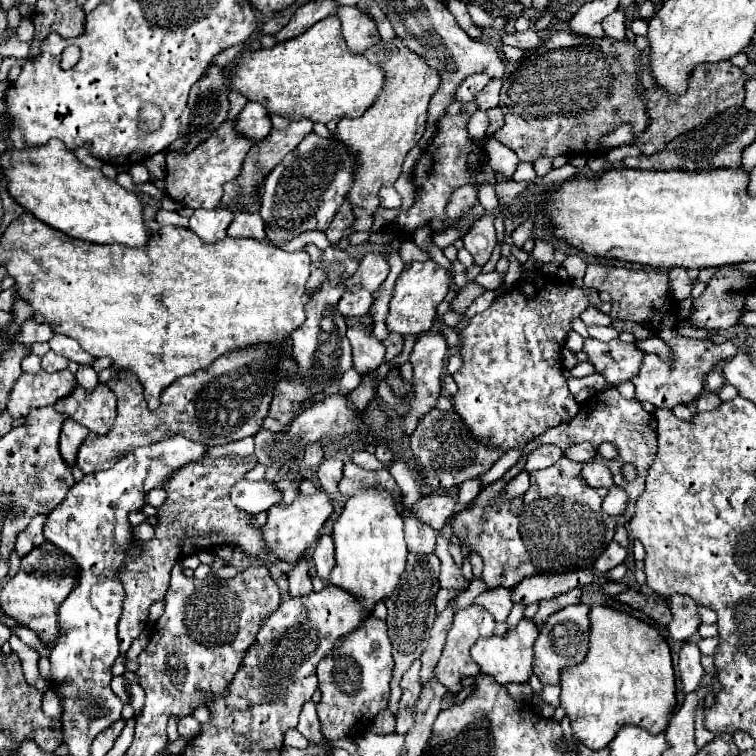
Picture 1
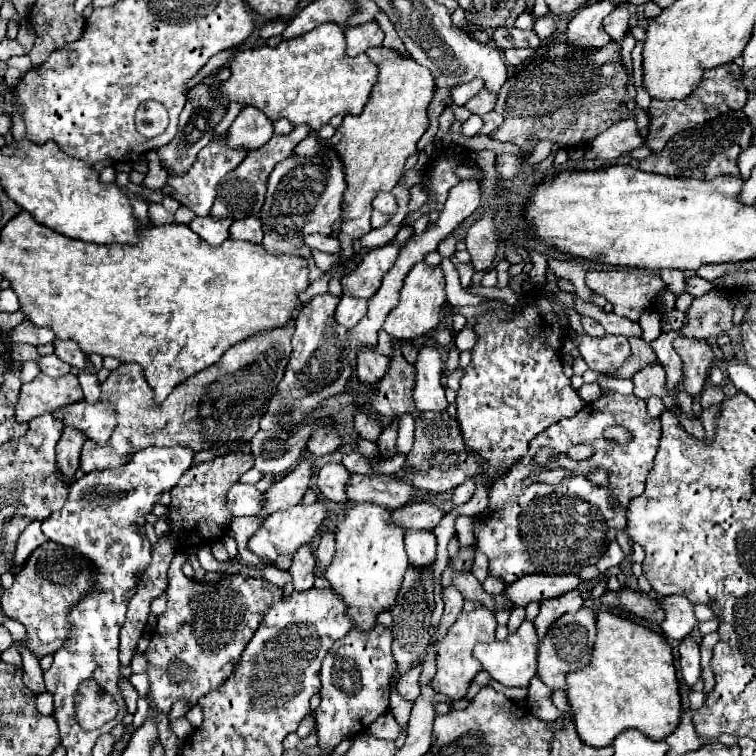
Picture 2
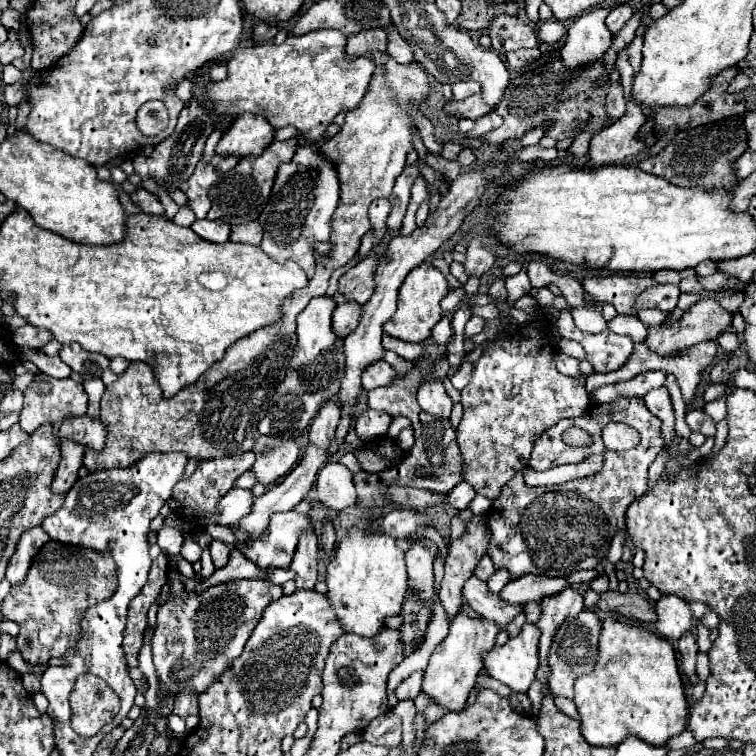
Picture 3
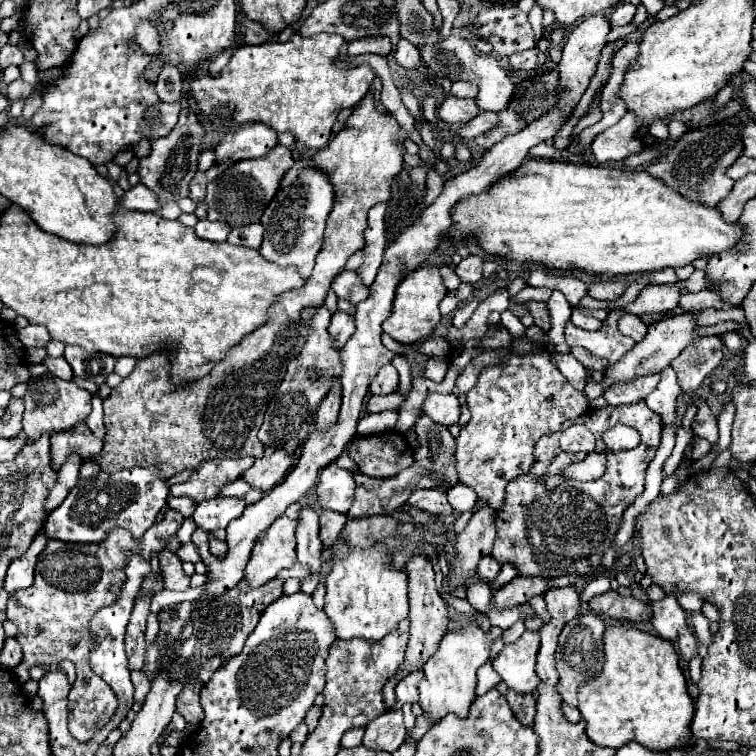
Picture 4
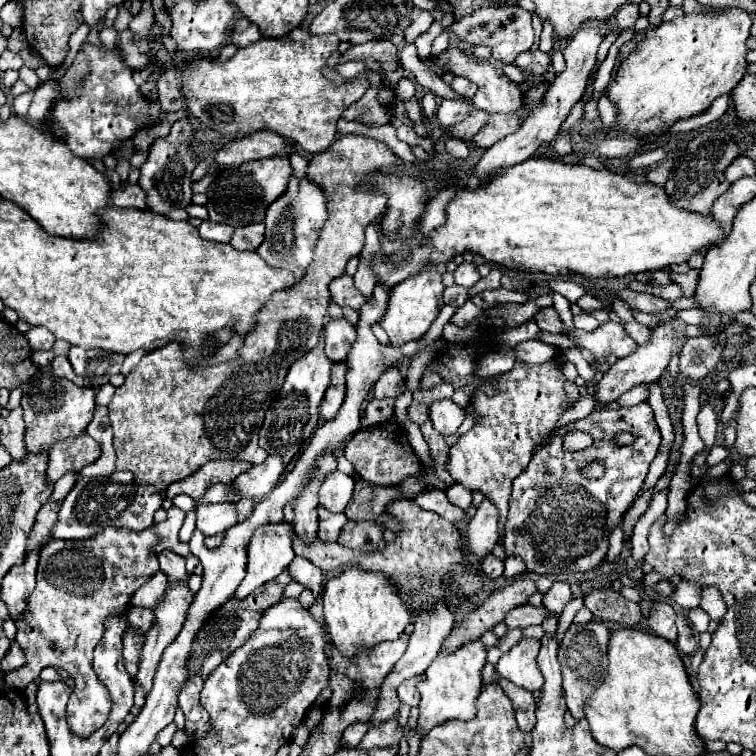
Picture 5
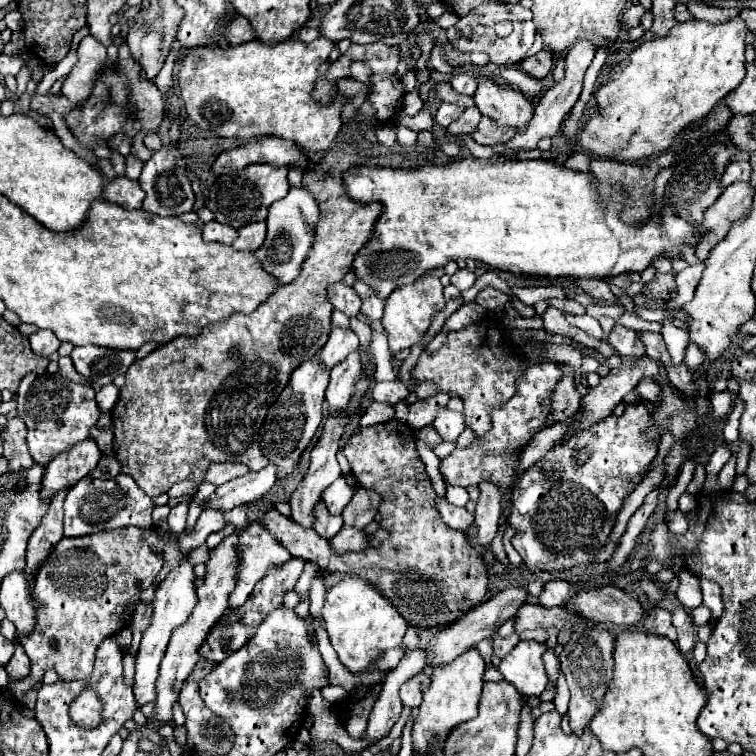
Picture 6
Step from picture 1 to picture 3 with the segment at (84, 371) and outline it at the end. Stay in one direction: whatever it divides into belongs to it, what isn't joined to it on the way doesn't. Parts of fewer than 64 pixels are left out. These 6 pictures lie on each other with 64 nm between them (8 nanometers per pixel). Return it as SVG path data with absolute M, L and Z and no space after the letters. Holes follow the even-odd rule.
M84 380L84 390L88 394L88 414L98 416L100 414L100 398L104 394L102 380Z

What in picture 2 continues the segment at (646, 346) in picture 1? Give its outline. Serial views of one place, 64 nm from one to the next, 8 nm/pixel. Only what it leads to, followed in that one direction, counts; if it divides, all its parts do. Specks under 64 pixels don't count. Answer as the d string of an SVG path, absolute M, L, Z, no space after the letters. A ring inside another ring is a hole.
M679 331L665 332L651 343L652 349L665 369L668 390L674 390L682 374L681 358L673 348L673 341L679 336Z

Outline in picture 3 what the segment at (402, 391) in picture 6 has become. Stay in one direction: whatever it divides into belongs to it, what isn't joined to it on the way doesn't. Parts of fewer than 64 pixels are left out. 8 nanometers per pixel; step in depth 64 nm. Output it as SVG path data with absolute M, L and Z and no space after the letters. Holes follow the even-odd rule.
M378 360L376 364L370 364L370 368L366 368L366 372L362 372L362 386L366 390L378 388L378 386L386 386L394 378L394 374L396 372L388 362Z

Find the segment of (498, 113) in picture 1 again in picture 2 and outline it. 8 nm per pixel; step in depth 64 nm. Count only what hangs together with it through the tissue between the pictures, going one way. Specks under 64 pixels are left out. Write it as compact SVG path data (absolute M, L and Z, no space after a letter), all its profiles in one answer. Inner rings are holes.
M488 112L486 116L482 116L482 120L484 120L484 128L480 130L480 134L490 134L492 130L496 130L500 124L502 124L502 116L498 114L498 112Z

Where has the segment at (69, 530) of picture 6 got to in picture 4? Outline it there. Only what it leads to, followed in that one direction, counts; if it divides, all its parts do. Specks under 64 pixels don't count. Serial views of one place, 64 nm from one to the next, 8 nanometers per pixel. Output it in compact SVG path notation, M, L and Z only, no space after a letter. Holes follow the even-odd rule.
M160 464L154 466L138 466L134 470L120 470L120 472L112 472L106 480L106 472L98 472L98 476L86 478L86 480L78 480L76 488L70 490L70 494L66 496L66 500L48 514L46 522L44 522L44 532L48 538L54 540L62 540L62 542L80 542L80 544L102 544L102 540L106 540L106 536L114 530L114 528L124 528L128 530L136 540L140 540L144 536L144 532L156 522L156 514L162 510L162 506L166 504L166 498L170 494L170 484L168 480L164 480L160 476Z

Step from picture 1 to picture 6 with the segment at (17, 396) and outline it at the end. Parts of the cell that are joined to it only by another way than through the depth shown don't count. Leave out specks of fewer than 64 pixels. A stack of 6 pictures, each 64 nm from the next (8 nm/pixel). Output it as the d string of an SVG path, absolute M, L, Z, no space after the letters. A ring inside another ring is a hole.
M26 374L18 388L18 416L28 428L28 448L38 464L48 464L56 454L72 444L86 440L90 428L96 424L100 408L90 386L80 386L62 378L60 374Z

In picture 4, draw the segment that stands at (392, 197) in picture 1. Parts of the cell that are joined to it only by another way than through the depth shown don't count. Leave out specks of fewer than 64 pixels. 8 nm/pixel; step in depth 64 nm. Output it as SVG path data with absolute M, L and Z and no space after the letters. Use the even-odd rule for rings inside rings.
M376 204L370 208L368 214L368 228L366 228L366 258L358 268L358 274L364 284L372 284L382 262L382 252L386 248L386 212L388 204Z

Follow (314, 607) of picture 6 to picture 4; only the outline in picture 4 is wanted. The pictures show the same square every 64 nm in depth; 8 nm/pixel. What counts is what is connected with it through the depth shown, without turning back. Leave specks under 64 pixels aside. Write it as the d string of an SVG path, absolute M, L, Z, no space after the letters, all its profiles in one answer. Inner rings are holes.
M296 562L292 567L280 570L276 578L278 578L278 580L288 580L289 578L302 580L306 578L306 576L309 576L309 574L310 570L308 570L307 566L302 566Z

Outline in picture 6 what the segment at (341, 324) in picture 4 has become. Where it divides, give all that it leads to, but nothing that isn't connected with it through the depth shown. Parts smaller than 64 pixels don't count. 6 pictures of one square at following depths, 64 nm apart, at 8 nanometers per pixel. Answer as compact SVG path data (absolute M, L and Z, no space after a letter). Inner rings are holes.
M332 326L328 342L322 348L322 362L324 366L330 370L332 366L336 366L338 362L346 360L346 356L350 352L356 352L360 348L358 336L350 330L350 328L338 328Z

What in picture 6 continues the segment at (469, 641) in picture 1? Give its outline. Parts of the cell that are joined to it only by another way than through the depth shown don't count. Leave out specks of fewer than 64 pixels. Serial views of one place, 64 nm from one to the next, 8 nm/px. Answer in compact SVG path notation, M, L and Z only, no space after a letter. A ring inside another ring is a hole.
M478 648L466 650L462 656L458 656L450 664L432 666L432 678L430 678L430 684L422 688L424 698L420 704L420 714L414 720L414 728L412 728L414 750L424 754L428 742L434 736L438 736L438 740L444 740L446 734L454 726L458 726L460 722L466 722L478 714L480 692L484 686L484 670L486 670L486 662L480 656Z

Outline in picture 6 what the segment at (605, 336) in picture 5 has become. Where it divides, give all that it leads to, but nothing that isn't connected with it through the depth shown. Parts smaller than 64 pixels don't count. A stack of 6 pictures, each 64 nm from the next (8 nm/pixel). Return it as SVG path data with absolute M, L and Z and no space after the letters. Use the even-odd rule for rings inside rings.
M614 326L612 332L602 338L602 342L608 342L622 358L636 358L644 354L644 344L638 340L636 332L624 326Z

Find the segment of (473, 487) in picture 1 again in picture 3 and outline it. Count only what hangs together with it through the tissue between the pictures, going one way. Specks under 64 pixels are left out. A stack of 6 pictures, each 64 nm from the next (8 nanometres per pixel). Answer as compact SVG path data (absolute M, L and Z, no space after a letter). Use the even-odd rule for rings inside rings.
M460 482L460 484L448 494L448 502L450 502L450 506L456 508L456 510L464 510L464 508L470 504L472 498L474 498L474 488L472 488L468 482Z

